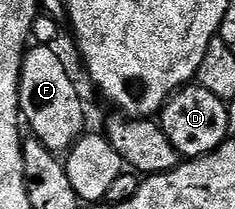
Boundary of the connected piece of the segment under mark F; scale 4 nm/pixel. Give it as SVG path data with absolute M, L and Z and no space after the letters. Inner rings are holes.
M30 45L21 65L19 84L21 117L31 128L30 133L47 149L56 154L65 154L81 138L84 128L85 102L65 67L65 62L49 46Z

